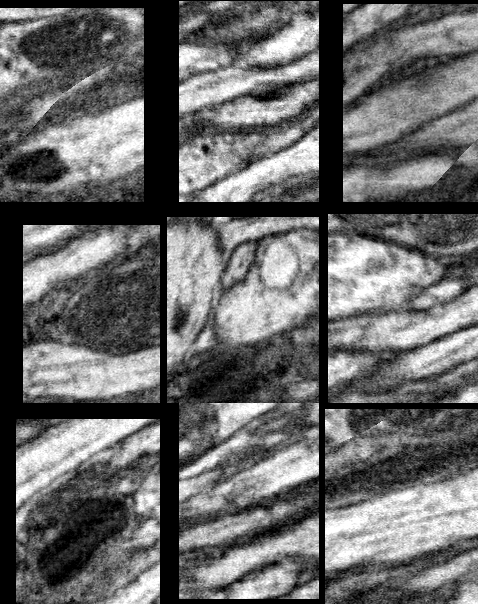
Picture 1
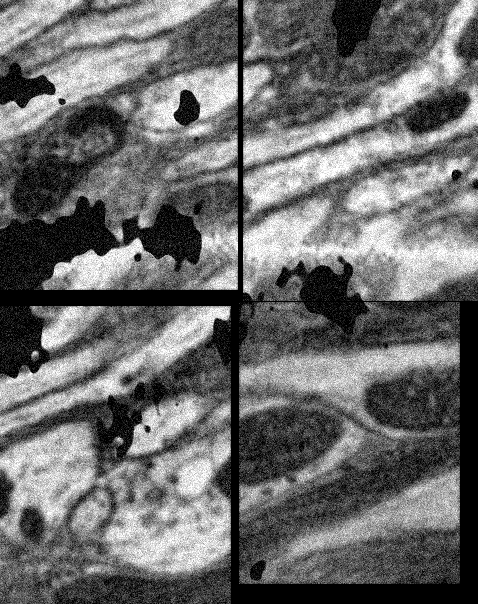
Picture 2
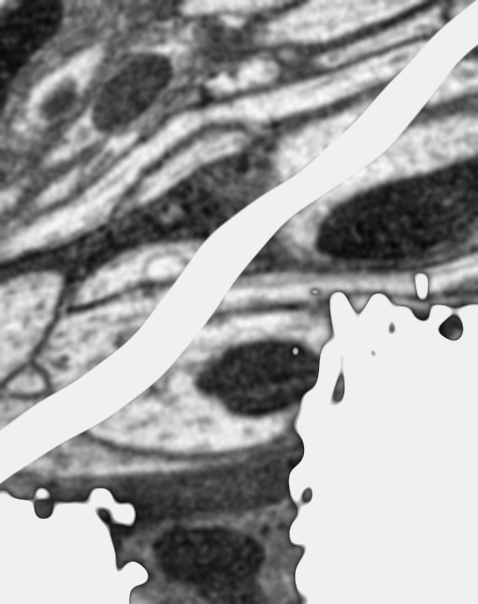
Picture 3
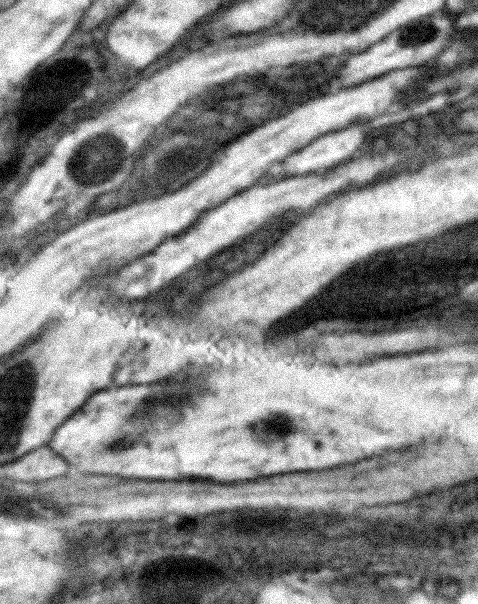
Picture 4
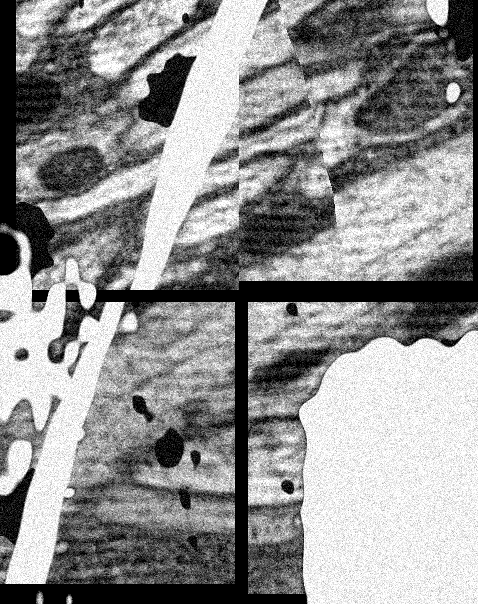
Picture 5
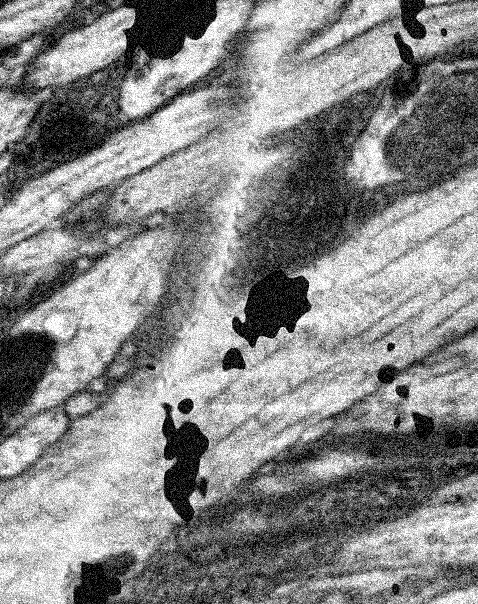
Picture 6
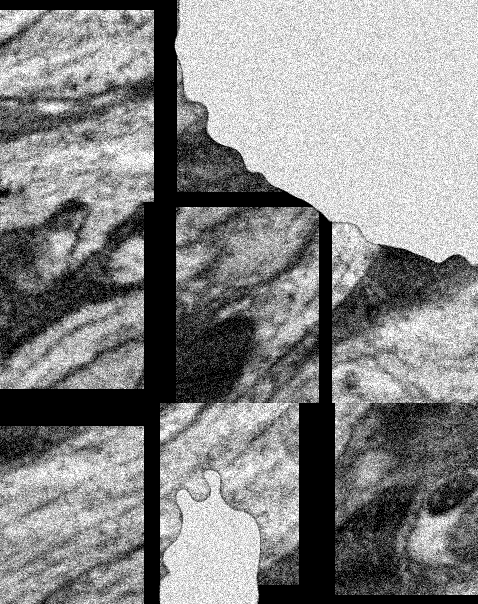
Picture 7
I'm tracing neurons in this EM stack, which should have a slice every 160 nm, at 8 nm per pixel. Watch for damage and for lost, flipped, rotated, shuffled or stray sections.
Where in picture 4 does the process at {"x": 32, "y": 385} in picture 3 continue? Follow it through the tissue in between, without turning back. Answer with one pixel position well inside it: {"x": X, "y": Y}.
{"x": 42, "y": 465}

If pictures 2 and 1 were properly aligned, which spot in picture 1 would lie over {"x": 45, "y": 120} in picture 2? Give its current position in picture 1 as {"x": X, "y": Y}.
{"x": 52, "y": 514}

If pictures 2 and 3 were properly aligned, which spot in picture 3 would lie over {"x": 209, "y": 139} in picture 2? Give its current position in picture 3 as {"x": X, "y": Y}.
{"x": 141, "y": 8}

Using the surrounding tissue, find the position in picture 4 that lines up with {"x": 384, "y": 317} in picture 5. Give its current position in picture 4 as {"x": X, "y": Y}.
{"x": 384, "y": 294}

